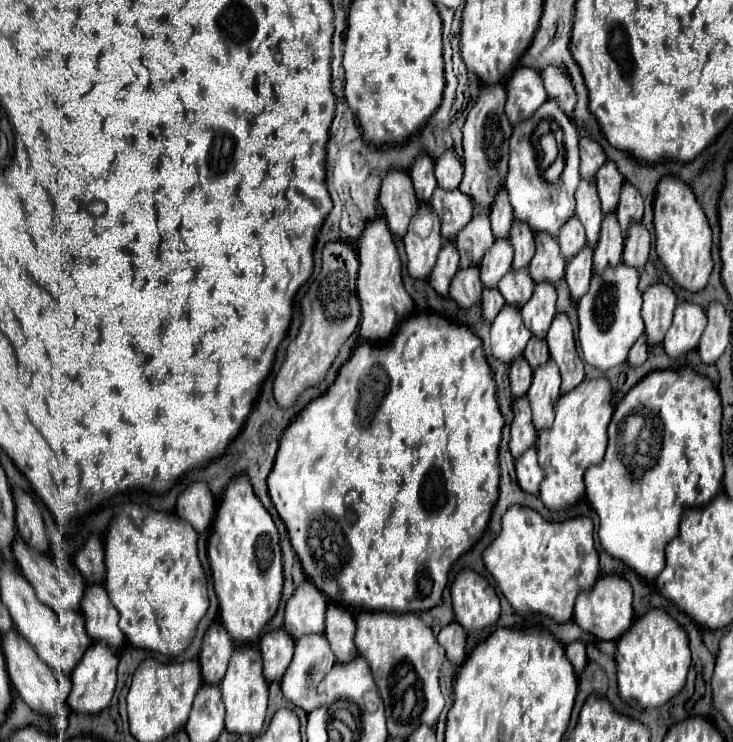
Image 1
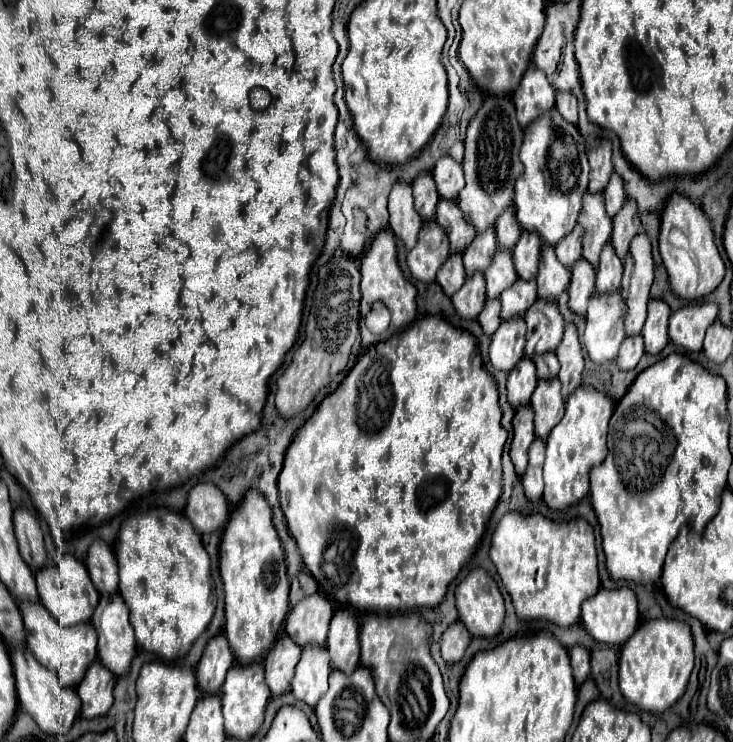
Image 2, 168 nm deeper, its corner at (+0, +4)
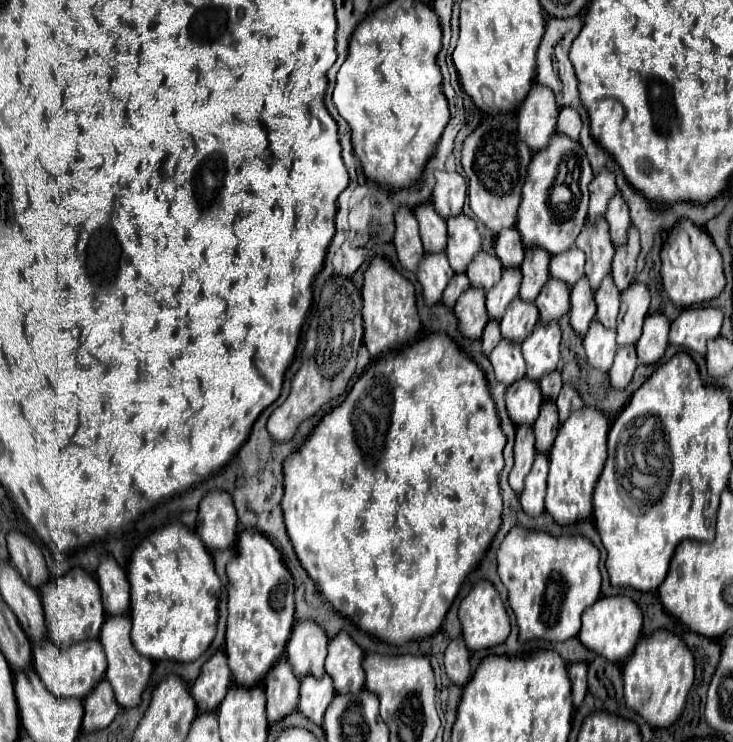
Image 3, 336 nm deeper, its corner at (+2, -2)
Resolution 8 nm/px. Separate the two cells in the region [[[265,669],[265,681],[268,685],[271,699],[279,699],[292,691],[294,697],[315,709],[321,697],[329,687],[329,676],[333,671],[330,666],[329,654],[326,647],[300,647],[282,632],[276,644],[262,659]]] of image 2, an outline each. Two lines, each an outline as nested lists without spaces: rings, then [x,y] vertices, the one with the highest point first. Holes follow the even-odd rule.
[[[282,632],[276,644],[268,651],[268,655],[262,659],[271,699],[279,699],[291,691],[292,677],[300,661],[301,652],[302,647]]]
[[[302,647],[300,661],[292,677],[292,694],[315,709],[320,698],[328,690],[332,671],[326,647]]]

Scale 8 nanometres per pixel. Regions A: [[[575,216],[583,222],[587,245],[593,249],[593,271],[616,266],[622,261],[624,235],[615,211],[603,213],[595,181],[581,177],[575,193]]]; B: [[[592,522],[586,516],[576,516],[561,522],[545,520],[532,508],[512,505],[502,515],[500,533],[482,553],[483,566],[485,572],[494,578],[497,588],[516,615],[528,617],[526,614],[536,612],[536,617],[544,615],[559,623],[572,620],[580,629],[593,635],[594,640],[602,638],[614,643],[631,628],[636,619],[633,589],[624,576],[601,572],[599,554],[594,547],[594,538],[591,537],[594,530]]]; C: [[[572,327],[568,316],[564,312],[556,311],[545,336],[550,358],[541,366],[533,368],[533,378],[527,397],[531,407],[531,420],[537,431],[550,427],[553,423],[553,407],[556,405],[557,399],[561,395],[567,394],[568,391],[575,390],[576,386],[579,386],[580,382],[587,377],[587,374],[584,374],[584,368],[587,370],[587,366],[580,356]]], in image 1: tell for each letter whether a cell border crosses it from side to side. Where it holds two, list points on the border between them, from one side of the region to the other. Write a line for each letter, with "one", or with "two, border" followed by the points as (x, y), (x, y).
A: two, border (605, 213), (600, 225), (597, 241), (593, 248)
B: two, border (602, 572), (589, 588), (582, 589), (575, 597), (572, 619)
C: two, border (551, 357), (560, 374), (561, 394)

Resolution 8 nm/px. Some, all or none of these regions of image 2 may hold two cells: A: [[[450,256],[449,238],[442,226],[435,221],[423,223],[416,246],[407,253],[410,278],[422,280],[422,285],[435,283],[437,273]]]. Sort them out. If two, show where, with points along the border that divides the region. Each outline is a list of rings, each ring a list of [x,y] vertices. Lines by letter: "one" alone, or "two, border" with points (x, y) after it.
A: one

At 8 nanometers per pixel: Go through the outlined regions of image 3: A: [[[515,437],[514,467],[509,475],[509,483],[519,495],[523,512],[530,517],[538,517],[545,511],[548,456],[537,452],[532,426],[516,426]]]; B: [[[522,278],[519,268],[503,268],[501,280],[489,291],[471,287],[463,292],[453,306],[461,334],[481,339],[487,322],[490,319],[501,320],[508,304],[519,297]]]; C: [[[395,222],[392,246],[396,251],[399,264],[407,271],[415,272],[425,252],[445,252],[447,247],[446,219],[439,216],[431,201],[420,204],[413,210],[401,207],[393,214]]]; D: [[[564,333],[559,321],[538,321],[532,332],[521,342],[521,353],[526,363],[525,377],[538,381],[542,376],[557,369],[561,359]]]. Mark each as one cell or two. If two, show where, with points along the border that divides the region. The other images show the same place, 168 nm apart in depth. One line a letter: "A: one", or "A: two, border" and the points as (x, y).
A: two, border (537, 452), (527, 474), (519, 495)
B: two, border (487, 291), (484, 303), (486, 313), (491, 318)
C: two, border (413, 210), (412, 213), (417, 221), (418, 233), (425, 251)
D: one

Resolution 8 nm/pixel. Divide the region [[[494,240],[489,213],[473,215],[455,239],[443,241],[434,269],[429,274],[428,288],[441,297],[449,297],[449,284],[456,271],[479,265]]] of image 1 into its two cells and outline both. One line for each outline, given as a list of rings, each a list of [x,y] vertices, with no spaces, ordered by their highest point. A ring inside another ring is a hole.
[[[486,211],[473,215],[470,222],[455,237],[460,258],[459,268],[479,265],[494,240],[489,213]]]
[[[455,239],[443,241],[434,269],[429,274],[428,288],[435,290],[441,297],[449,297],[449,284],[459,270],[459,260]]]

